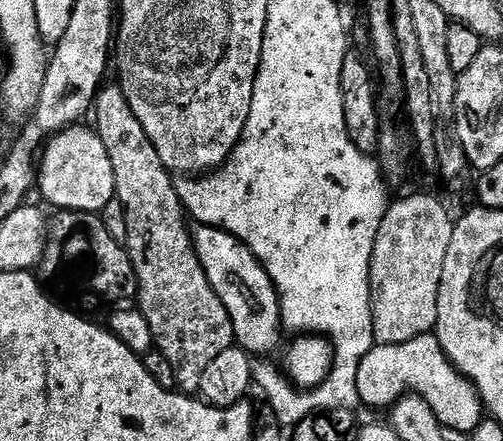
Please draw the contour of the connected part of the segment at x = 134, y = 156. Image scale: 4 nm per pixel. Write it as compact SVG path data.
M106 84L99 89L94 97L93 118L93 129L100 136L112 164L116 202L122 205L122 214L126 217L124 245L138 281L137 309L148 320L157 353L166 357L178 381L177 389L197 391L204 368L208 368L220 352L235 345L232 320L197 259L175 179L160 160L152 140L148 140L148 132L144 132L140 120L136 120L117 84Z

